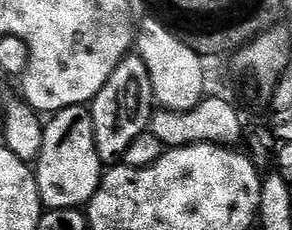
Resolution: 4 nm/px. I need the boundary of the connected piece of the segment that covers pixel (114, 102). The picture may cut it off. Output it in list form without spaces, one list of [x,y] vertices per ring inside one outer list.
[[[129,53],[118,65],[118,69],[110,73],[110,81],[102,85],[102,93],[98,93],[98,97],[92,100],[90,110],[94,125],[94,141],[101,164],[119,164],[126,149],[130,149],[130,144],[134,142],[134,137],[148,130],[154,110],[150,73],[146,73],[146,65],[140,60],[139,55]]]

